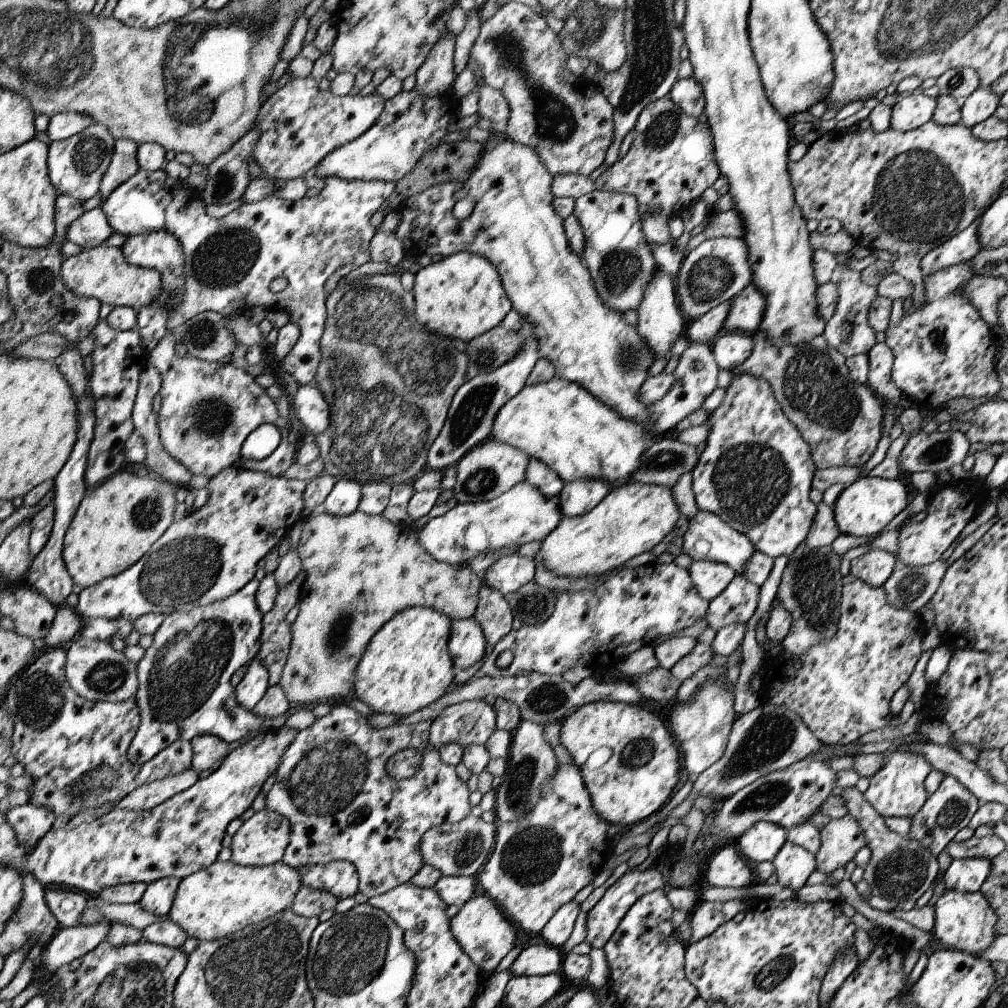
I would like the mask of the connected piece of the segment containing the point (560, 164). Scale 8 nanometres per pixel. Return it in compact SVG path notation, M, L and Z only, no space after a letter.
M508 2L489 20L482 21L470 56L476 59L483 82L502 91L508 101L507 136L535 150L552 176L574 173L588 177L600 170L615 137L613 106L594 82L573 75L566 67L569 56L544 18L533 12L529 5Z

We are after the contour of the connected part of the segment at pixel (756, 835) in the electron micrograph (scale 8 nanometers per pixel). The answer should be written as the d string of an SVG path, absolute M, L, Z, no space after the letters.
M760 821L747 828L735 841L738 851L749 863L772 861L779 848L786 842L785 828Z

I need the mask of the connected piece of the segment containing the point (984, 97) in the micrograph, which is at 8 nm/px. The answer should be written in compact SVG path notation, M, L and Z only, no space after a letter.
M978 87L961 104L961 117L959 122L970 130L996 112L1000 97L995 95L990 88Z

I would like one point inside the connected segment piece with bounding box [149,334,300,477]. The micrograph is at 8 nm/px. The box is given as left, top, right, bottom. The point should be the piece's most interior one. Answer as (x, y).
(208, 409)

